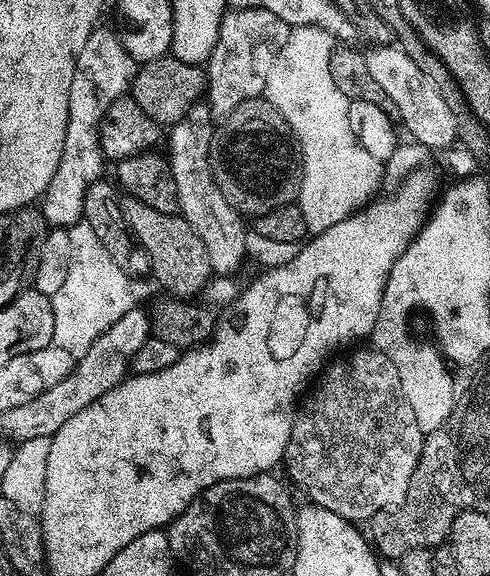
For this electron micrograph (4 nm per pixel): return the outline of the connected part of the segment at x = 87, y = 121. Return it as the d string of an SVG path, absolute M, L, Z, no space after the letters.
M95 28L83 44L77 57L75 72L71 76L67 130L61 149L61 159L51 184L39 202L39 214L53 228L68 228L82 221L84 194L92 182L100 179L103 155L99 141L101 118L116 98L130 89L135 73L135 63L122 46L116 33Z

